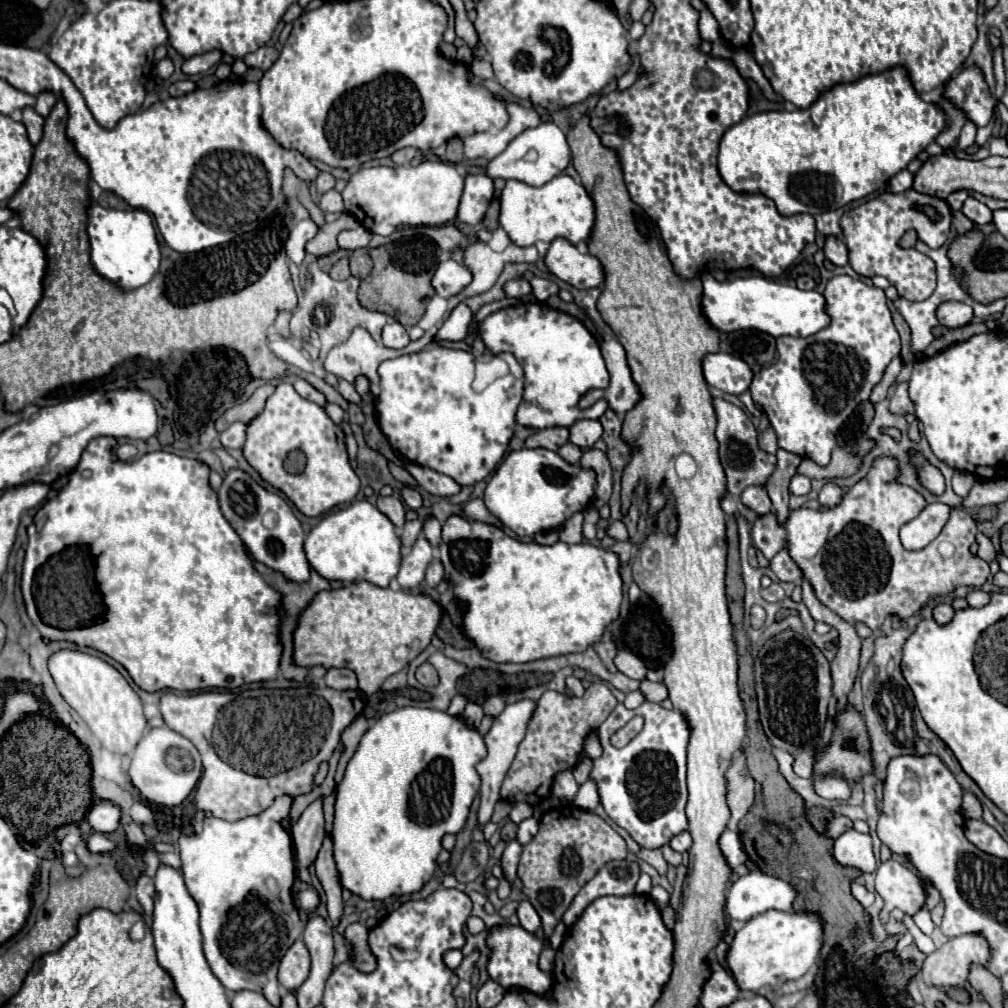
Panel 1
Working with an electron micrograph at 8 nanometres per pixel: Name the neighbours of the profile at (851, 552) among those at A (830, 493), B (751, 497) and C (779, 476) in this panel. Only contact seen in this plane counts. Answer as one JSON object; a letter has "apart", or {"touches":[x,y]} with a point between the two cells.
{"A":{"touches":[833,506]},"B":{"touches":[764,514]},"C":{"touches":[776,519]}}

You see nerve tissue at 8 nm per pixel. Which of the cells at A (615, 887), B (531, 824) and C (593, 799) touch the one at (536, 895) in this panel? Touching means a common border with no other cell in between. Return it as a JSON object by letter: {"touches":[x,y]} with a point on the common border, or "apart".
{"A":{"touches":[588,881]},"B":{"touches":[534,835]},"C":{"touches":[582,808]}}

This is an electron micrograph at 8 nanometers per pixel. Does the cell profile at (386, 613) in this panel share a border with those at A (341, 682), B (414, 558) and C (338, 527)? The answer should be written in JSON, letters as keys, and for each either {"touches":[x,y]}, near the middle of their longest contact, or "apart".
{"A":{"touches":[352,670]},"B":{"touches":[406,589]},"C":{"touches":[368,581]}}

